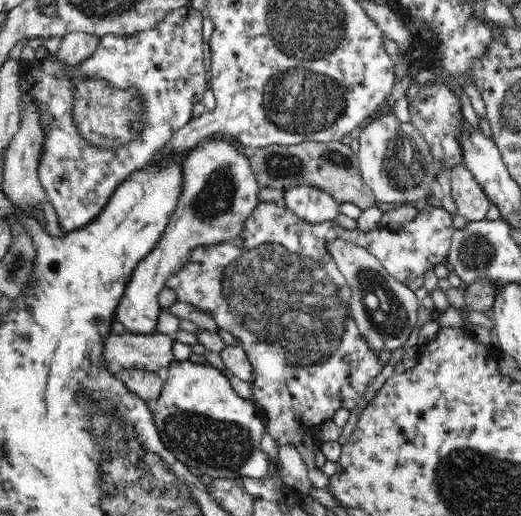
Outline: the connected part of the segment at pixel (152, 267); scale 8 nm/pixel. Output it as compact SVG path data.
M207 137L199 142L183 160L183 190L177 206L167 223L162 240L134 268L125 292L116 308L116 318L125 325L127 332L153 334L157 317L162 310L159 292L169 276L187 264L193 250L201 246L233 241L243 233L245 220L251 216L260 200L261 186L255 178L250 160L237 151L229 141Z

